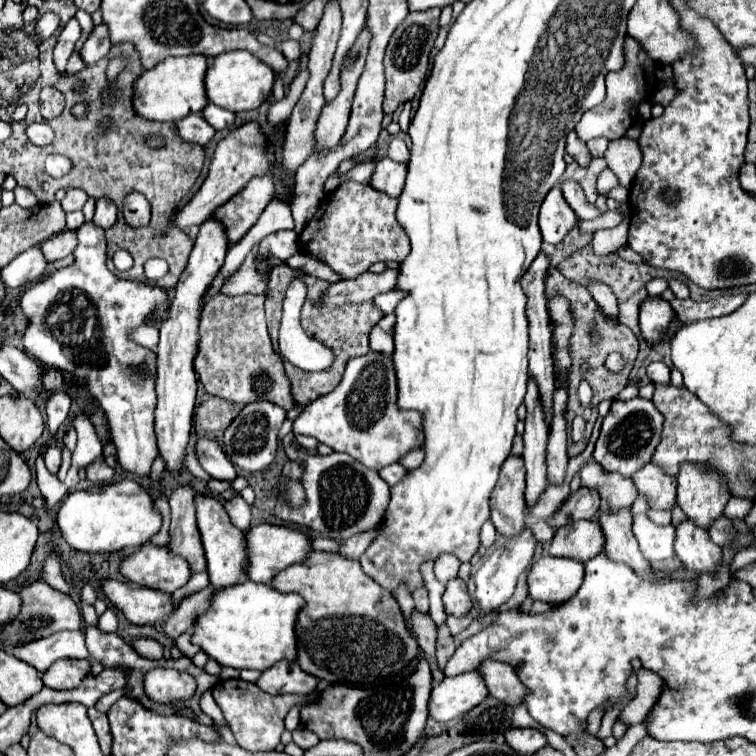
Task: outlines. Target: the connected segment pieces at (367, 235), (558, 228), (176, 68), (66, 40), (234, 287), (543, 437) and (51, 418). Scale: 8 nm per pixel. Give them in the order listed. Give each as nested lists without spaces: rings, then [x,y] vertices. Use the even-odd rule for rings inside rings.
[[[346,182],[326,196],[316,216],[300,234],[304,248],[328,264],[342,278],[356,278],[374,262],[402,262],[410,252],[410,238],[396,220],[398,200],[372,186]]]
[[[556,184],[542,202],[540,208],[540,230],[542,238],[548,244],[560,244],[564,236],[576,226],[576,214],[568,208],[568,202],[562,196],[560,186]]]
[[[186,56],[186,58],[166,58],[152,70],[144,70],[134,82],[132,106],[134,112],[146,120],[174,122],[192,112],[202,112],[208,104],[204,92],[204,74],[208,58],[206,56]]]
[[[72,18],[72,20],[62,28],[62,32],[60,32],[60,36],[58,36],[58,42],[56,42],[56,46],[54,46],[54,66],[56,66],[56,70],[58,70],[60,74],[66,70],[66,62],[68,62],[72,50],[74,50],[76,40],[80,38],[80,32],[82,32],[82,28],[80,28],[78,20]]]
[[[248,256],[240,266],[240,270],[226,280],[222,294],[232,294],[232,296],[244,294],[244,292],[264,294],[266,288],[268,288],[268,274],[260,274],[252,264],[252,256]]]
[[[528,382],[528,392],[524,400],[528,408],[526,432],[524,432],[524,464],[526,464],[526,504],[534,506],[548,486],[546,472],[546,446],[548,446],[548,426],[540,412],[540,400],[536,384]]]
[[[56,391],[46,400],[47,424],[50,431],[49,439],[57,438],[57,430],[68,417],[71,398],[64,391]]]

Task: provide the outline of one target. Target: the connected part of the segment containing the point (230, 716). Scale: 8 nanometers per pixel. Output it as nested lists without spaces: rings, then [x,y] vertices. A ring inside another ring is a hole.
[[[240,678],[238,680],[220,680],[212,688],[212,696],[214,696],[216,704],[220,706],[226,722],[230,724],[230,730],[232,730],[238,746],[248,752],[276,750],[276,746],[280,744],[280,734],[284,732],[284,716],[288,714],[288,710],[294,704],[314,698],[316,694],[318,694],[318,690],[308,696],[292,696],[292,694],[272,696],[272,694],[264,692],[262,688],[258,688],[256,684],[240,680]]]

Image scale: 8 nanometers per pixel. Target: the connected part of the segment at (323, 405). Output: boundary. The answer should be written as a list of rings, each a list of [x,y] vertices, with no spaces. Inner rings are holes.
[[[370,352],[368,356],[352,358],[346,366],[342,384],[326,396],[320,396],[318,400],[304,406],[300,416],[294,420],[292,426],[294,436],[312,436],[320,440],[322,444],[330,446],[334,452],[344,452],[362,462],[364,466],[372,470],[382,470],[388,464],[398,462],[408,450],[420,448],[424,442],[422,428],[420,428],[420,414],[418,412],[398,412],[396,408],[396,374],[392,368],[392,358],[378,356]]]

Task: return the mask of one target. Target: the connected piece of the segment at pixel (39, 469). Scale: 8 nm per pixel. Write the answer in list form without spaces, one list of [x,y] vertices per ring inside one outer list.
[[[40,456],[36,460],[36,480],[38,480],[38,488],[40,488],[40,492],[42,492],[48,508],[54,508],[68,494],[66,484],[62,484],[58,480],[58,476],[54,476],[54,474],[50,474],[46,470],[44,460]]]

